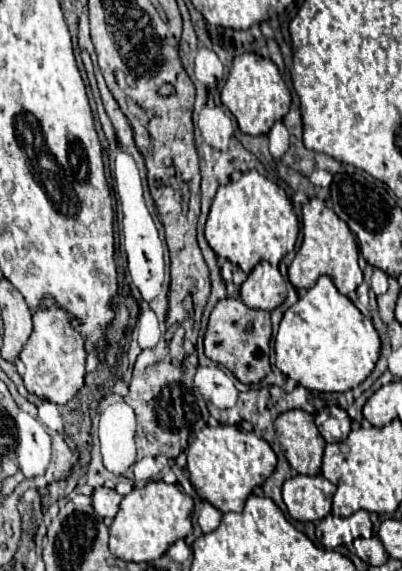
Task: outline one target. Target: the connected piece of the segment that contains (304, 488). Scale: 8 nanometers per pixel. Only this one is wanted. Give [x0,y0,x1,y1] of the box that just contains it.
[282,474,336,522]

